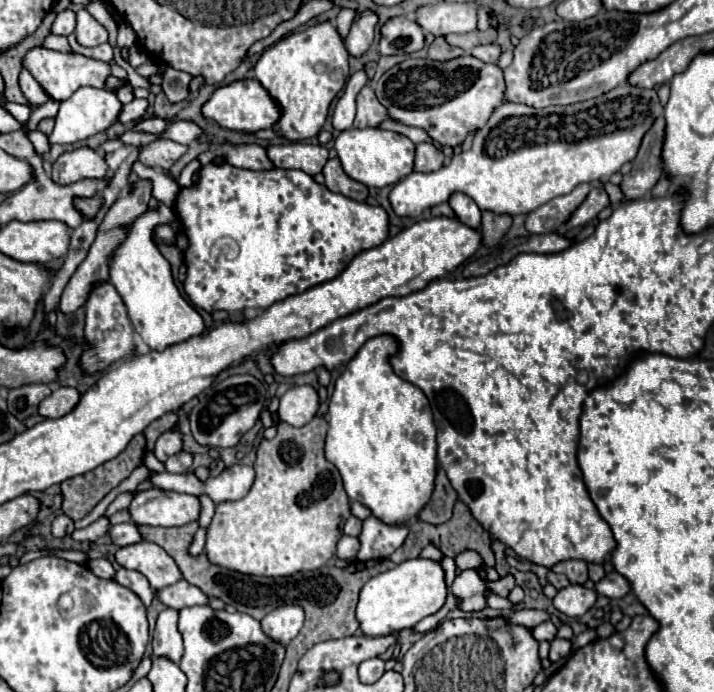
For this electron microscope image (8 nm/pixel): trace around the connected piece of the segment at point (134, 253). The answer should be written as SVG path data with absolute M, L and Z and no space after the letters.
M161 204L159 210L147 210L139 220L135 220L127 240L121 244L111 262L111 284L127 306L133 330L151 350L165 350L171 344L185 342L205 332L205 322L201 314L183 298L183 294L175 286L171 266L151 238L157 224L165 224L171 220L173 210L165 204Z

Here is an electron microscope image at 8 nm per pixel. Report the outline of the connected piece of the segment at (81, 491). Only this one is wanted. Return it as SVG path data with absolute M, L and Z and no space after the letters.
M137 434L131 438L131 442L127 444L127 448L115 456L113 460L97 466L95 470L87 472L87 474L81 474L81 476L75 476L75 478L69 478L65 482L61 482L61 490L63 490L63 512L73 518L73 520L79 520L85 516L85 512L91 512L93 506L101 500L101 496L109 494L117 484L121 484L133 470L135 466L143 460L143 454L145 454L145 438L143 434Z

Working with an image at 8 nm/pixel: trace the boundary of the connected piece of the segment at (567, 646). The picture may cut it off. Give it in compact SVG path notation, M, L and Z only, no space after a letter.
M555 638L555 640L551 642L549 660L551 660L551 662L559 662L559 660L567 658L569 652L571 652L571 642L569 642L569 640L559 640L559 638Z

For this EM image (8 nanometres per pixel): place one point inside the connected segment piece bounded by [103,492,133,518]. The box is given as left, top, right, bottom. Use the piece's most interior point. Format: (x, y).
(122, 501)

